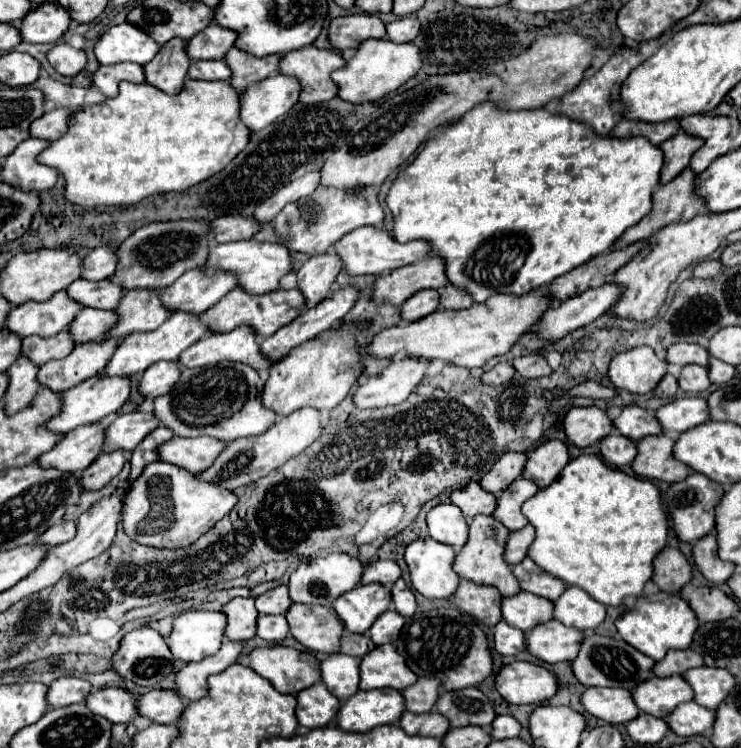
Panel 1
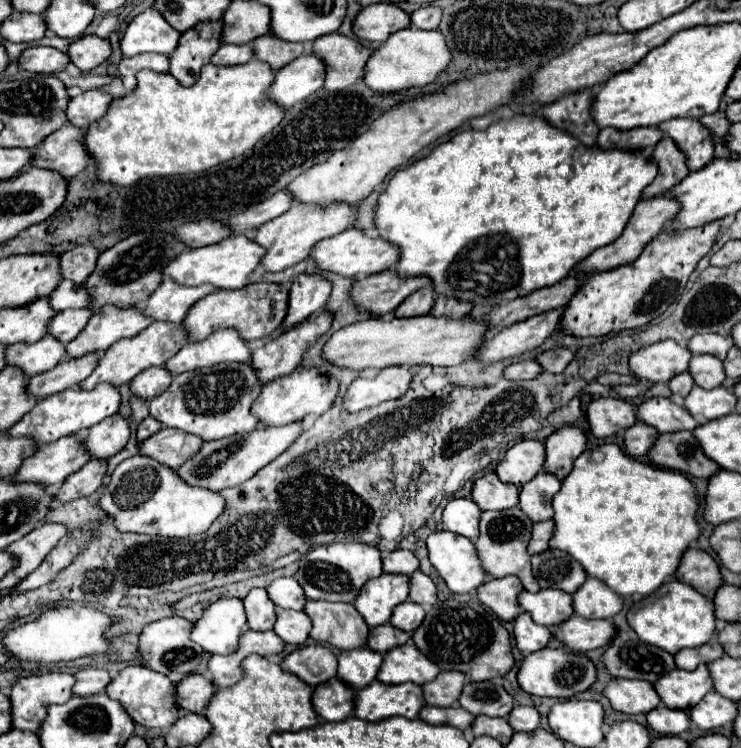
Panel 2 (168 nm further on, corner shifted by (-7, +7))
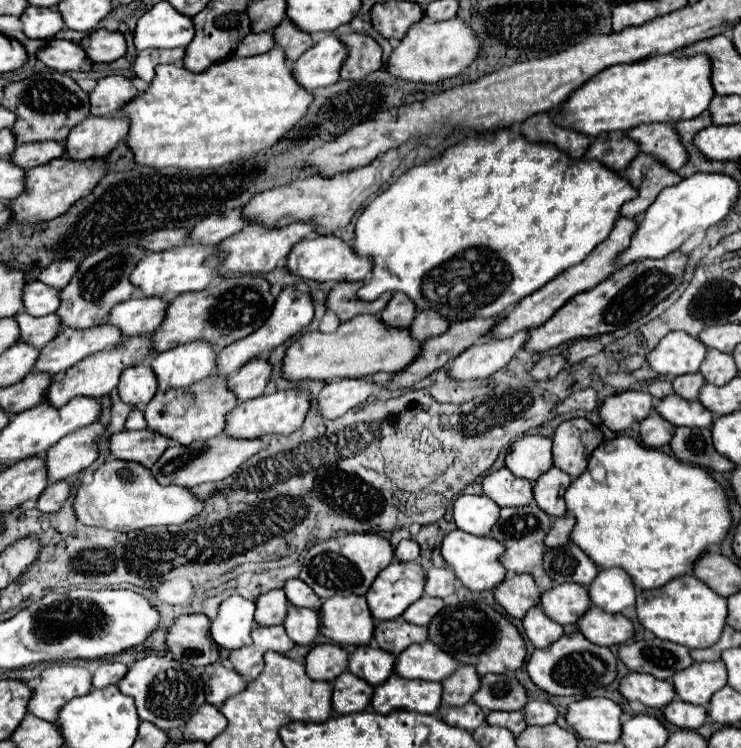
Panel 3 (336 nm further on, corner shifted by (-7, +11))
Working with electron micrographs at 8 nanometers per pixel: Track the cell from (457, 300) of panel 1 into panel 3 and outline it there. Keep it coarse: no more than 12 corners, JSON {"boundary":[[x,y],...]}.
{"boundary":[[416,312],[410,336],[418,342],[440,336],[448,320],[436,312]]}

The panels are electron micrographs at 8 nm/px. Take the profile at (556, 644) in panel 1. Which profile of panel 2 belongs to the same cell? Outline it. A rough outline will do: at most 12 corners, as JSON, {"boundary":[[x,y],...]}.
{"boundary":[[570,616],[550,630],[572,652],[606,646],[612,620]]}

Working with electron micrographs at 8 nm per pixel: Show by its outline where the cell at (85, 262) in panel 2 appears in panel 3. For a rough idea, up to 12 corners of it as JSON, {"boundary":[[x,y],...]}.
{"boundary":[[76,260],[52,262],[38,274],[50,288],[64,288],[76,274]]}

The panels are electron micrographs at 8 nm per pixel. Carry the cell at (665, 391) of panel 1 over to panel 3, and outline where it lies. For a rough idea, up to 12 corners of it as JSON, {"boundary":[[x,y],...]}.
{"boundary":[[682,374],[674,378],[674,390],[686,400],[698,400],[704,376]]}

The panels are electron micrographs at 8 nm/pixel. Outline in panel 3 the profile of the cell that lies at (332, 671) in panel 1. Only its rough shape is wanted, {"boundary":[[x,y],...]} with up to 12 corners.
{"boundary":[[360,646],[348,670],[372,686],[394,672],[394,656]]}

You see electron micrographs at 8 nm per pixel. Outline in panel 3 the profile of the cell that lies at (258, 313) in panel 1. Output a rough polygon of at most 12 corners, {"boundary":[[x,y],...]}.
{"boundary":[[230,276],[168,302],[152,352],[222,350],[274,306],[262,276]]}

